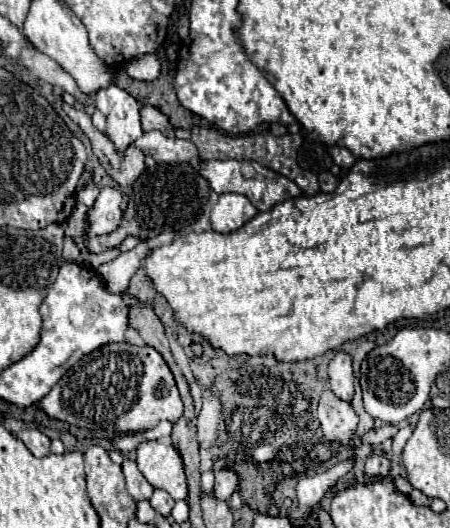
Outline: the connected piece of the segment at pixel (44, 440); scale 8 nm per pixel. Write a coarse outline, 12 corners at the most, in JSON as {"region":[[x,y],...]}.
{"region":[[37,429],[19,431],[17,437],[35,457],[49,455],[51,439]]}

